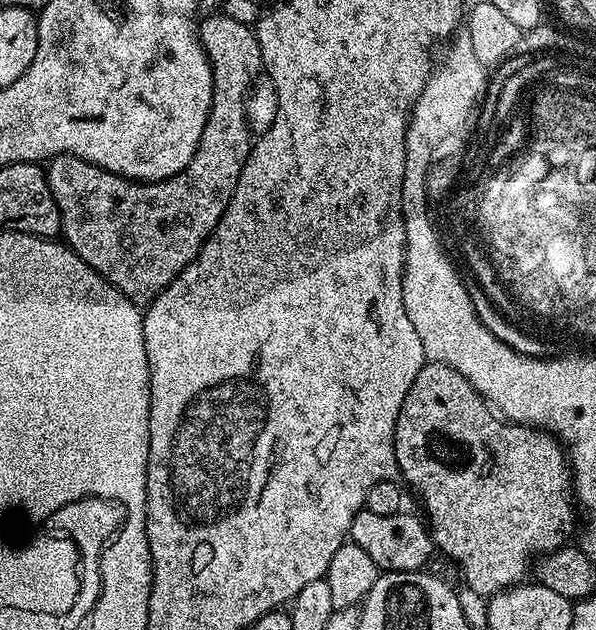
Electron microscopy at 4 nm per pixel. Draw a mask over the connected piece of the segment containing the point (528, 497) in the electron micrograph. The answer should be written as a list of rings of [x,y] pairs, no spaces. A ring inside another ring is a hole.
[[[428,361],[423,365],[421,372],[417,372],[417,380],[413,380],[413,388],[409,388],[409,392],[401,404],[401,412],[395,421],[395,465],[398,473],[403,473],[402,481],[408,487],[411,485],[419,493],[419,498],[423,501],[424,508],[427,509],[425,518],[429,523],[431,541],[437,547],[438,553],[440,550],[445,557],[452,558],[459,565],[460,572],[463,573],[465,586],[484,596],[490,596],[497,593],[498,590],[504,590],[510,586],[518,586],[528,577],[527,569],[529,571],[532,569],[533,560],[562,547],[570,539],[567,537],[574,530],[576,533],[577,499],[573,493],[571,468],[558,437],[548,434],[546,430],[537,430],[534,426],[520,426],[517,422],[504,420],[492,409],[487,399],[476,392],[473,384],[469,384],[469,380],[465,380],[465,376],[461,376],[461,372],[440,362]]]

